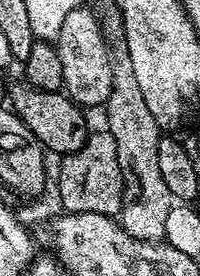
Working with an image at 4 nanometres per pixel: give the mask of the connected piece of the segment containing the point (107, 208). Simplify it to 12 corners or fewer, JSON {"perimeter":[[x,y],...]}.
{"perimeter":[[91,131],[61,157],[67,212],[117,217],[122,171],[116,138]]}

